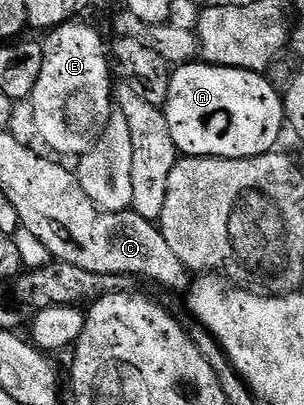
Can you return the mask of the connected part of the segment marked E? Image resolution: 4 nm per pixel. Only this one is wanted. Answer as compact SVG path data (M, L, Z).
M69 21L53 28L44 39L44 69L40 69L40 81L36 81L36 89L30 94L29 106L34 106L34 131L51 147L53 154L58 157L66 157L62 155L74 155L73 157L81 157L84 153L88 153L88 149L92 149L92 145L100 137L100 133L108 125L111 115L116 111L116 85L114 81L110 81L110 71L112 75L112 59L108 54L108 43L102 40L102 35L94 27L89 27L86 23L78 23L82 21Z

